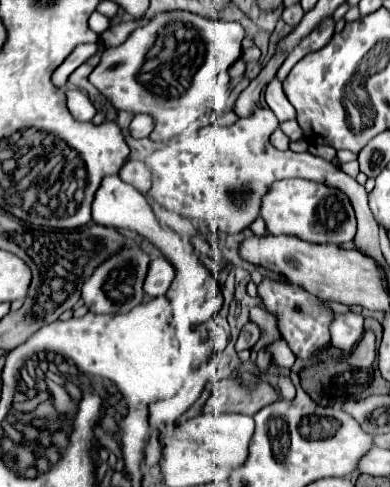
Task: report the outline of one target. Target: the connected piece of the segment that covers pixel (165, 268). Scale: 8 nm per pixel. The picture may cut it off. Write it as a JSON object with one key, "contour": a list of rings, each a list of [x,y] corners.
{"contour":[[[155,258],[151,260],[151,266],[149,266],[149,274],[145,278],[145,292],[149,296],[161,296],[169,290],[171,282],[175,278],[175,268],[169,260],[165,258]]]}

